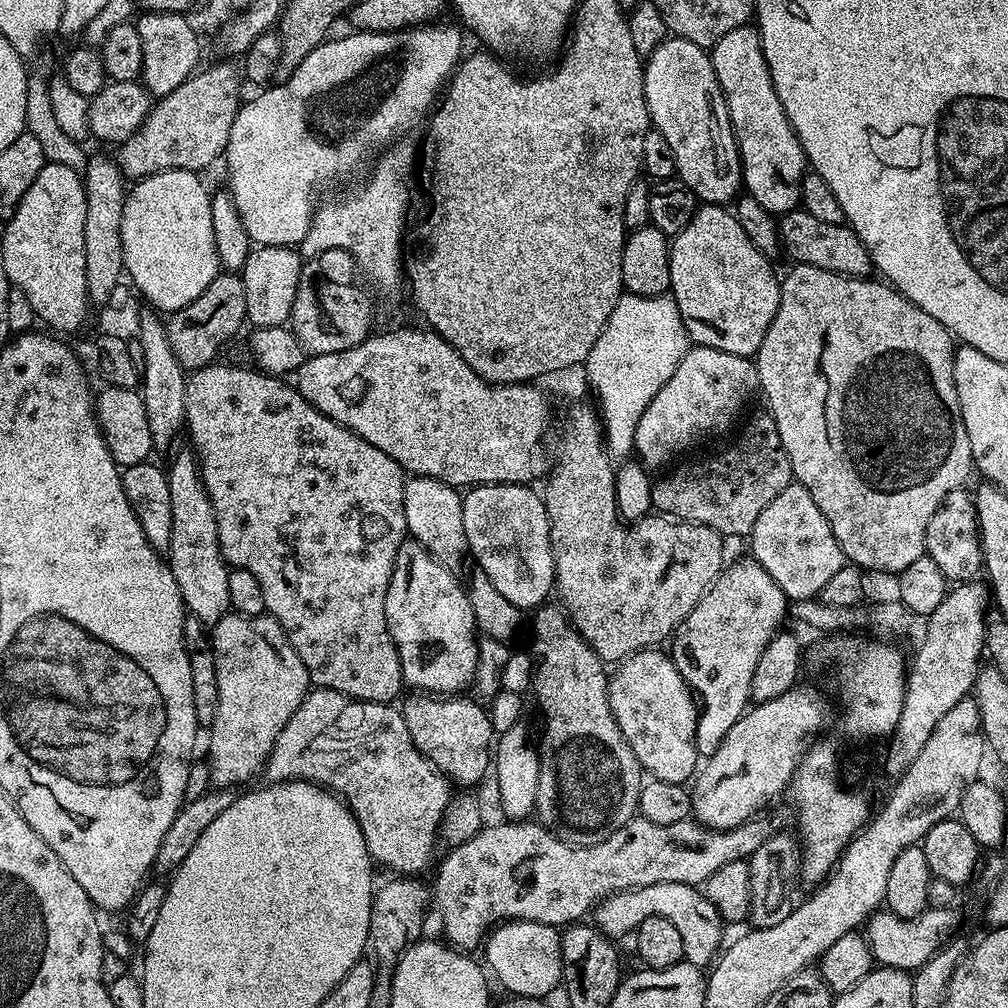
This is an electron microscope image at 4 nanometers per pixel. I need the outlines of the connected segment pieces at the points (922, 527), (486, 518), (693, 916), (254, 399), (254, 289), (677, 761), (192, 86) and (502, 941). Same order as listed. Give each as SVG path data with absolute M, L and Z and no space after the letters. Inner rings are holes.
M809 264L792 266L788 277L780 280L778 310L754 357L756 373L760 379L759 391L762 396L764 392L768 399L766 408L772 413L778 426L778 438L782 438L782 446L790 458L795 483L806 486L806 490L810 490L810 498L814 498L818 505L818 510L826 514L826 522L830 522L830 530L834 530L834 538L838 538L838 546L845 561L865 573L898 574L925 555L926 526L930 526L934 510L942 506L942 498L946 498L950 490L965 487L969 483L968 475L973 475L970 438L966 438L966 422L962 422L962 410L958 406L958 386L954 386L956 350L954 337L945 324L938 322L938 318L930 318L926 310L914 306L914 302L910 302L887 282L863 276L844 276L840 272L822 270Z
M478 484L462 496L462 526L466 526L475 567L481 568L495 588L522 610L543 605L556 579L548 511L543 495L534 489L527 484Z
M654 882L654 886L627 888L614 892L600 901L594 909L594 923L605 936L617 938L635 933L636 927L646 918L666 918L678 930L687 963L708 966L717 959L721 951L720 939L724 936L725 921L720 919L720 911L704 897L699 887L682 882Z
M220 363L206 364L188 376L186 430L188 434L192 434L190 444L200 462L200 473L210 494L210 502L214 506L218 522L218 542L222 546L224 560L232 568L250 570L258 578L266 597L267 615L274 617L284 627L290 646L294 646L298 658L302 658L308 671L309 681L315 687L338 690L356 700L395 701L395 696L399 694L400 688L405 687L405 683L402 662L398 658L398 650L394 646L386 622L386 590L390 586L394 558L403 546L408 530L402 506L406 479L404 469L398 462L394 462L394 458L382 454L378 446L370 446L370 442L363 440L359 434L351 432L314 406L310 406L310 402L306 402L306 398L302 398L302 394L281 377L273 376L263 370L251 372L248 368L235 368L232 364Z
M253 247L242 269L246 286L246 320L249 325L256 328L283 328L291 321L294 296L298 294L301 263L301 253L295 247Z
M656 646L644 648L619 661L620 669L613 671L608 681L610 710L622 730L622 738L626 738L634 758L651 779L687 785L698 768L698 700L671 655L660 651L664 650Z
M212 64L201 67L193 72L178 90L159 97L152 105L152 113L144 119L144 125L136 133L119 145L118 163L120 171L128 178L143 178L153 176L159 172L169 172L175 168L185 168L188 172L203 173L203 168L208 168L216 159L225 155L230 126L234 126L234 118L238 114L242 103L240 96L240 82L242 72L239 67L232 64Z
M510 920L502 924L497 924L495 928L492 929L491 932L488 933L486 937L486 943L483 945L482 953L484 952L483 959L486 961L488 959L487 967L490 969L492 967L491 975L494 977L496 975L496 980L501 984L502 987L508 991L508 994L511 994L513 997L533 997L533 998L548 998L548 995L551 994L555 988L559 989L561 987L563 978L564 978L564 963L560 960L560 938L561 933L557 931L553 925L543 924L542 922L534 922L533 920Z

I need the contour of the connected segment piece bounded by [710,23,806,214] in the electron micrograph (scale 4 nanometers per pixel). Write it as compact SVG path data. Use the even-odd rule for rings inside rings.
M751 23L738 26L730 30L730 34L722 34L722 38L718 38L716 45L710 49L710 55L714 74L722 86L730 122L736 135L736 145L740 151L742 184L747 195L762 202L762 206L766 206L766 210L773 214L797 211L800 204L800 183L804 180L806 171L806 157L794 126L790 126L790 118L786 118L786 110L782 110L782 102L778 102L778 94L774 90L770 70L762 54L759 31Z

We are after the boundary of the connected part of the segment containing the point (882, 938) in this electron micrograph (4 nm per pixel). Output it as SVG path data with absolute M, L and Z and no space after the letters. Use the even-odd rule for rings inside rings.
M931 906L907 920L887 910L877 910L866 921L868 944L872 948L872 958L877 965L901 970L921 968L935 952L957 935L956 927L960 916L955 907L933 908Z

